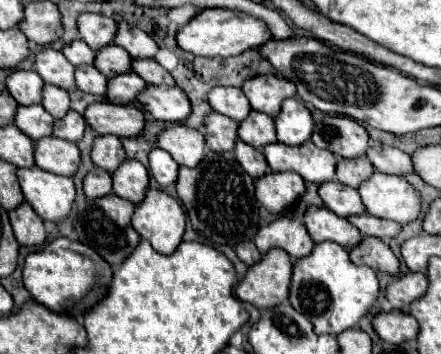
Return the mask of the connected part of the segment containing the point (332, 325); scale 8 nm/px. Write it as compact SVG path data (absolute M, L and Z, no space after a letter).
M336 242L316 244L310 256L294 262L290 304L312 322L316 334L338 336L348 328L356 328L372 310L378 296L380 284L376 272L372 268L352 264L348 252Z

